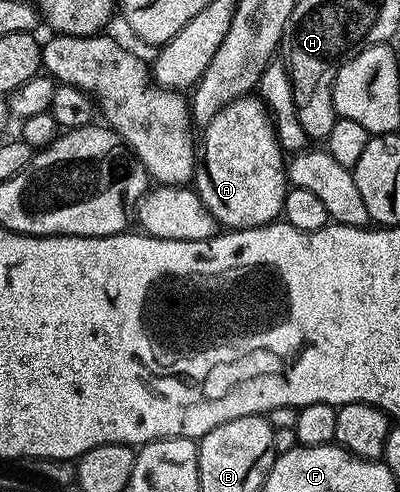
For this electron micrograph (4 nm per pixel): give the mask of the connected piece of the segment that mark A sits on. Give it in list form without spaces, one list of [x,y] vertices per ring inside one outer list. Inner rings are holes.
[[[247,94],[239,96],[238,99],[231,102],[228,106],[224,106],[224,110],[220,110],[220,114],[216,114],[216,118],[212,118],[204,125],[203,136],[200,136],[200,159],[197,161],[194,170],[193,187],[196,189],[202,205],[212,214],[212,218],[218,221],[219,225],[226,230],[237,230],[239,228],[259,228],[265,224],[275,223],[282,216],[282,207],[284,206],[284,198],[288,191],[288,181],[286,179],[287,157],[282,151],[282,147],[278,145],[278,135],[274,129],[274,121],[270,119],[270,114],[266,110],[265,104],[257,95]]]

